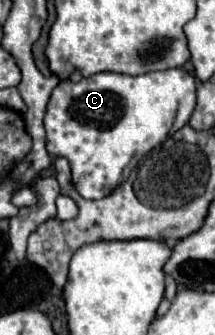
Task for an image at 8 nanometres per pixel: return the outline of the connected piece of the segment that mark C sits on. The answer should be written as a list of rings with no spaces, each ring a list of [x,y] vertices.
[[[182,68],[162,70],[162,72],[148,72],[142,76],[126,76],[116,72],[98,72],[80,82],[64,80],[60,82],[52,98],[48,102],[48,112],[44,118],[46,126],[46,140],[48,152],[52,156],[68,158],[72,166],[72,182],[82,198],[96,200],[108,196],[128,174],[132,168],[142,160],[142,156],[164,142],[170,132],[174,132],[178,124],[178,108],[180,102],[190,102],[190,116],[192,108],[196,106],[196,80]]]

